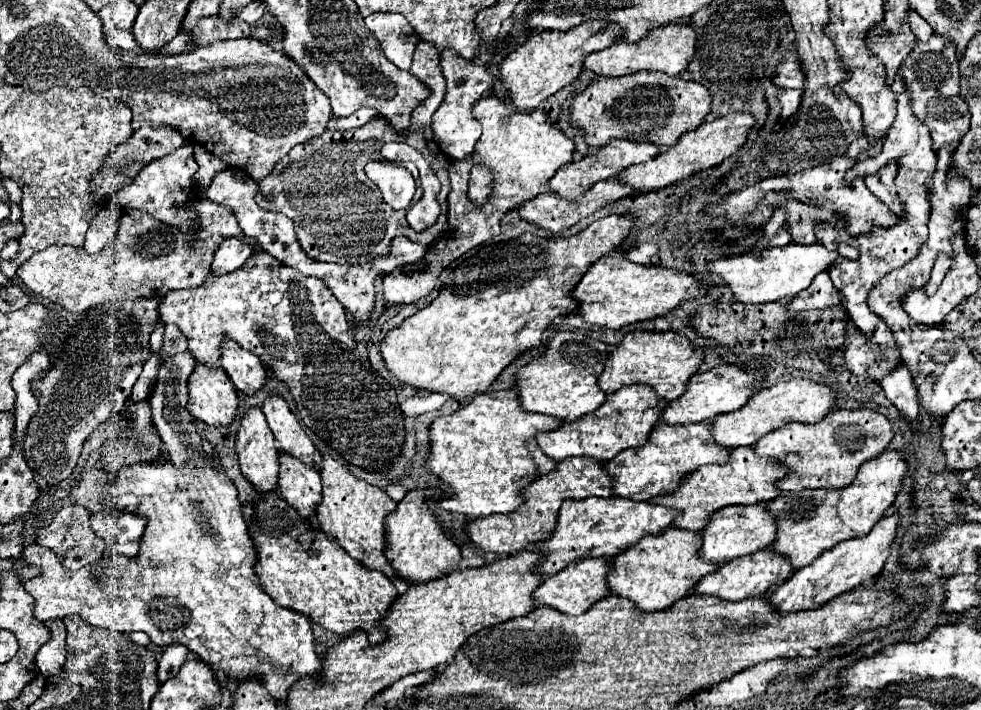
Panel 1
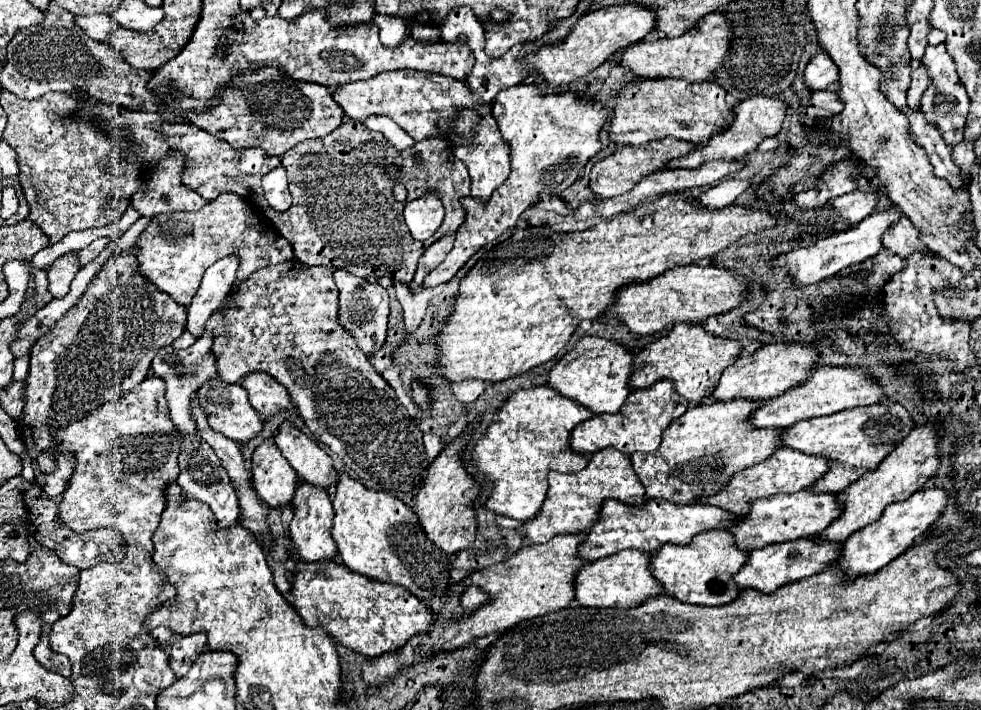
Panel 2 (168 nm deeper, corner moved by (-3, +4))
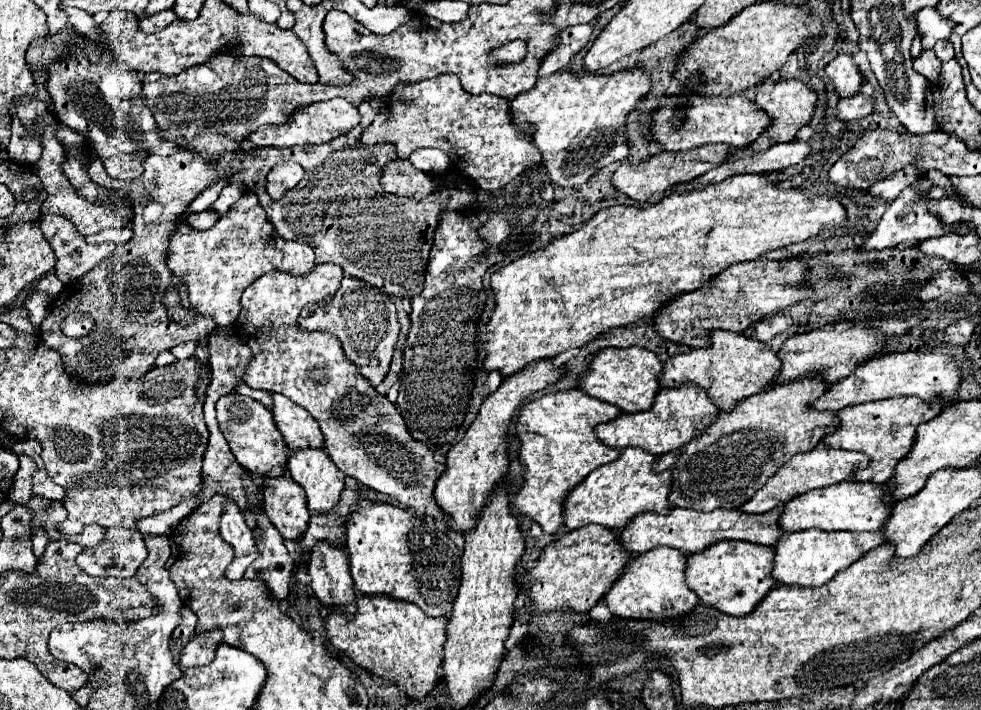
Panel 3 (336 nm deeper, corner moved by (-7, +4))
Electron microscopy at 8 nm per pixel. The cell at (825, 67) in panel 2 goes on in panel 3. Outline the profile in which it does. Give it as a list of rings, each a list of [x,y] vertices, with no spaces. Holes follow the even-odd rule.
[[[843,54],[837,56],[835,60],[831,60],[825,66],[825,76],[835,84],[835,92],[843,98],[843,96],[853,96],[859,92],[859,86],[863,82],[857,66],[853,64],[851,56]]]

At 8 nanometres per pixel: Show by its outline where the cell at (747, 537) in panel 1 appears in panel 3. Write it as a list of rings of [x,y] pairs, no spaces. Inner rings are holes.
[[[845,480],[845,482],[829,486],[829,488],[805,492],[783,504],[781,516],[779,516],[779,530],[797,532],[797,530],[819,528],[819,530],[827,530],[827,532],[833,532],[833,530],[875,532],[885,524],[885,520],[889,518],[889,512],[891,512],[891,504],[885,504],[885,500],[883,500],[885,490],[887,490],[887,484],[885,486],[883,484],[865,484],[865,482],[857,484],[857,482]]]

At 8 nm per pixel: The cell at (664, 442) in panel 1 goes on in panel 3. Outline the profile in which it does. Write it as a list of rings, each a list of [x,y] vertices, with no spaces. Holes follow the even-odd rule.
[[[799,380],[795,384],[773,386],[767,392],[759,392],[737,402],[731,412],[721,412],[721,416],[717,416],[717,420],[713,420],[713,424],[709,424],[701,436],[693,438],[693,442],[669,454],[657,456],[653,472],[673,472],[669,504],[701,512],[711,512],[715,508],[739,508],[745,504],[793,454],[807,452],[821,442],[821,436],[837,428],[837,418],[833,412],[813,412],[809,408],[809,402],[817,400],[825,390],[827,386],[821,380]]]

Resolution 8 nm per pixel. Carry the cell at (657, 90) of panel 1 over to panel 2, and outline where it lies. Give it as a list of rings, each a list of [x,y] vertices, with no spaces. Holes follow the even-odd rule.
[[[637,80],[627,84],[615,106],[611,140],[617,146],[641,146],[667,136],[703,144],[723,132],[733,122],[733,106],[725,100],[727,92],[715,84],[689,84],[685,80]]]

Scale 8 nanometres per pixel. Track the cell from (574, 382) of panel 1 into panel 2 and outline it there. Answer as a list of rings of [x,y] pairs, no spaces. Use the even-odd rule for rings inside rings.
[[[583,336],[579,344],[567,352],[549,372],[549,386],[559,394],[587,406],[595,414],[615,414],[625,404],[627,396],[633,392],[629,378],[633,372],[633,354],[617,344],[615,340],[605,340],[597,336]]]

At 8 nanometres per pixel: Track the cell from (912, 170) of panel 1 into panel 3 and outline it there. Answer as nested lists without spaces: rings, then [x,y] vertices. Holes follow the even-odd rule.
[[[923,50],[921,56],[913,60],[913,68],[917,68],[917,72],[929,82],[935,82],[941,72],[941,60],[935,56],[933,50]]]

